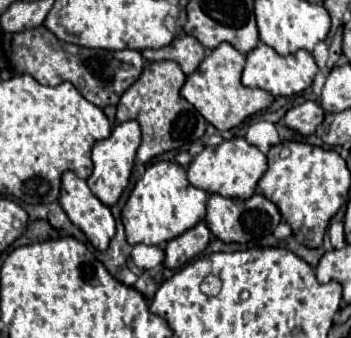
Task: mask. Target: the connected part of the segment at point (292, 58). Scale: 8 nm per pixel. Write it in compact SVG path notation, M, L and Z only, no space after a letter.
M259 43L251 53L247 53L247 65L243 69L243 85L245 87L259 87L265 89L267 93L271 93L273 97L291 97L301 93L303 89L307 89L313 83L313 77L317 73L317 63L313 59L313 55L305 49L299 49L297 53L291 53L287 57L277 55L269 45Z

